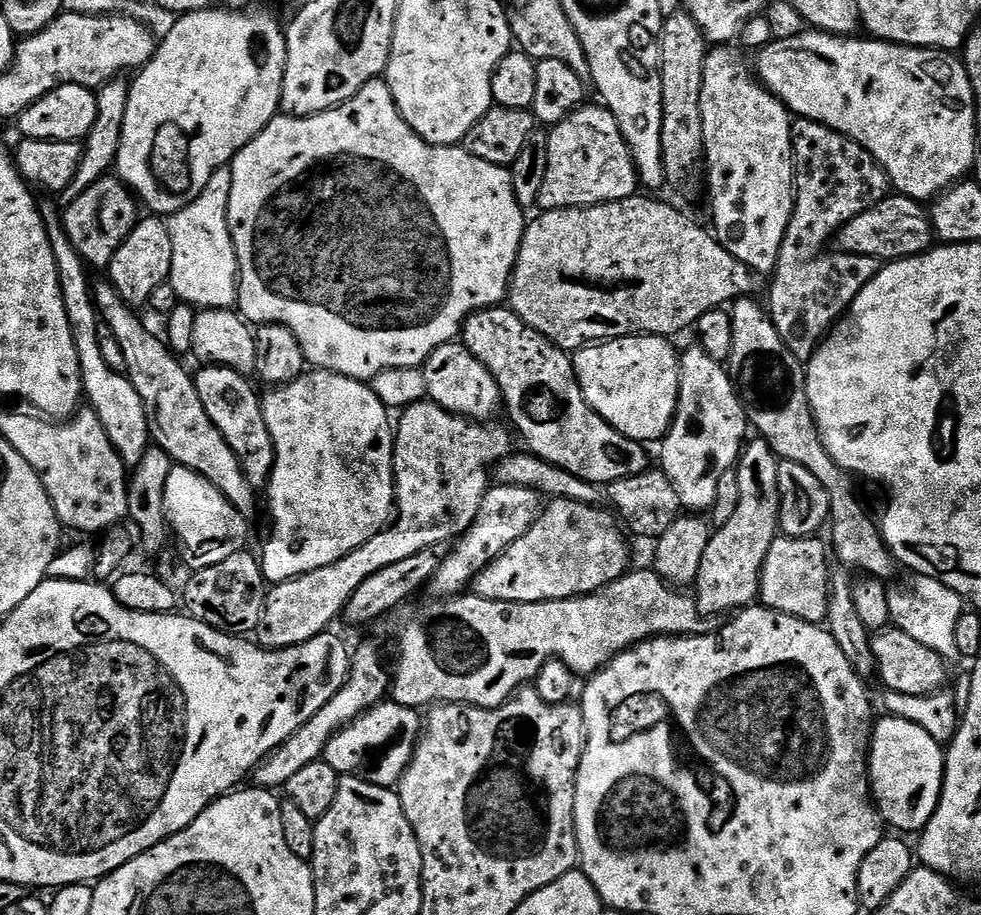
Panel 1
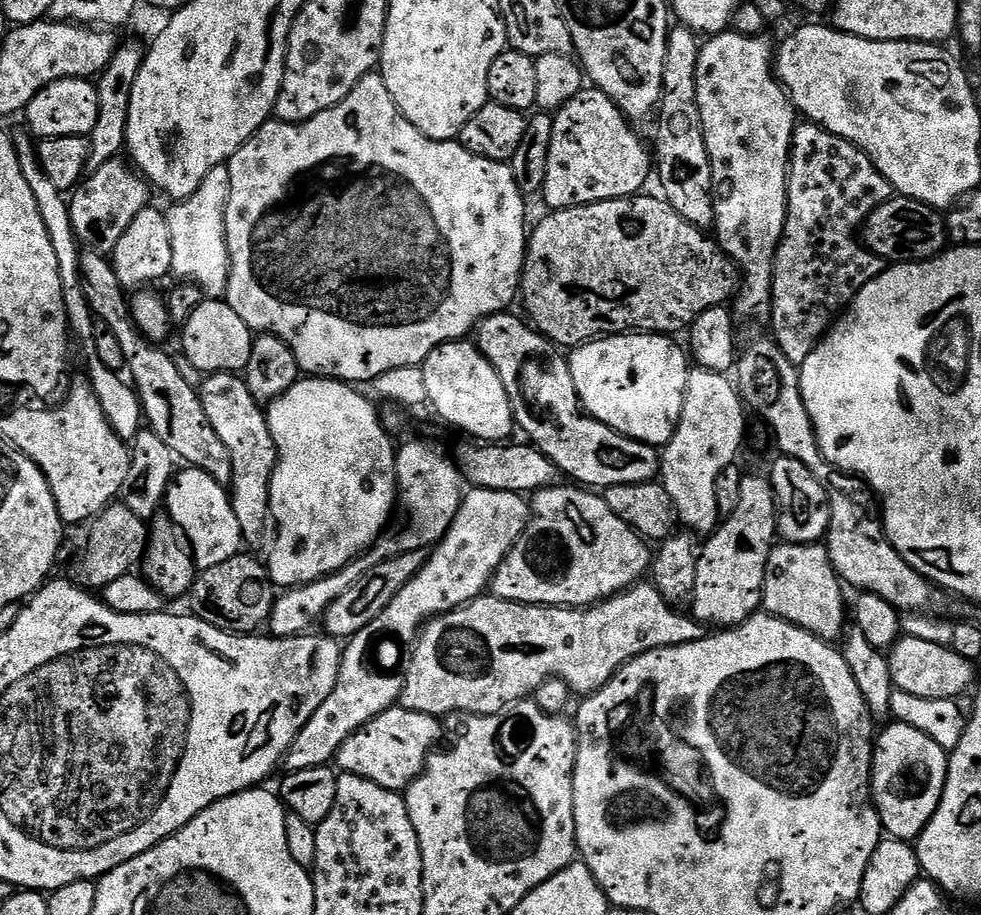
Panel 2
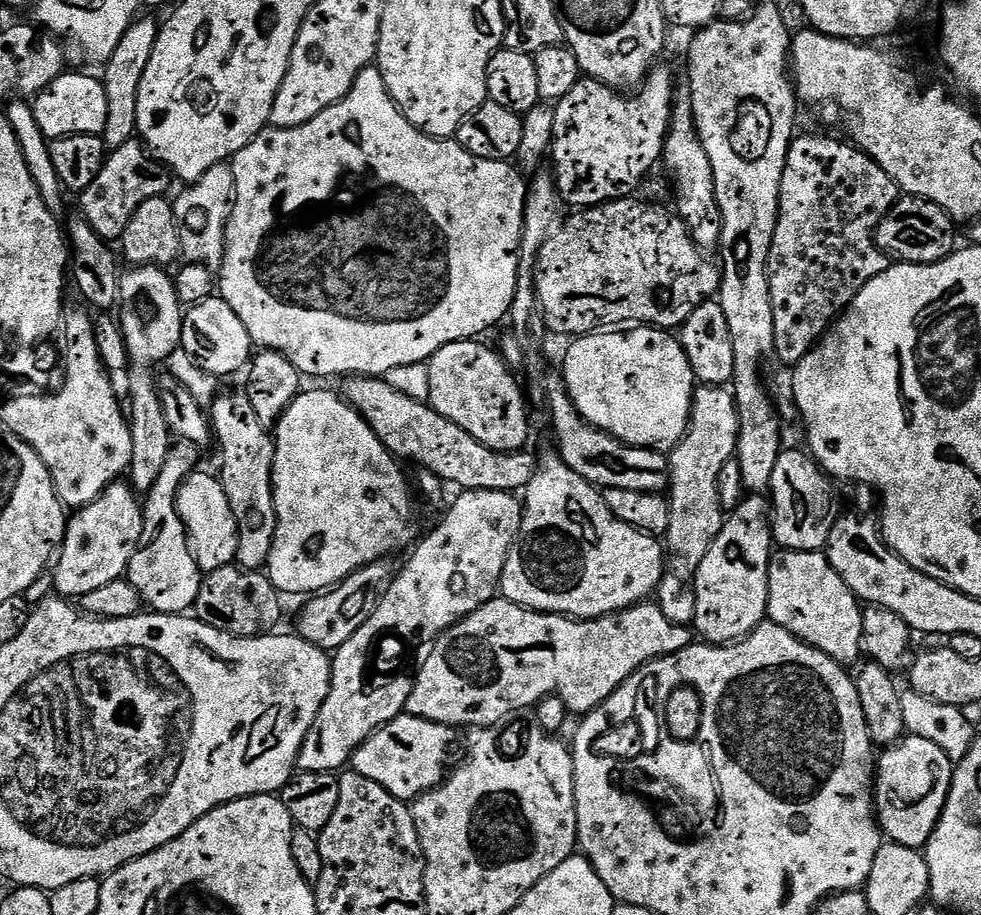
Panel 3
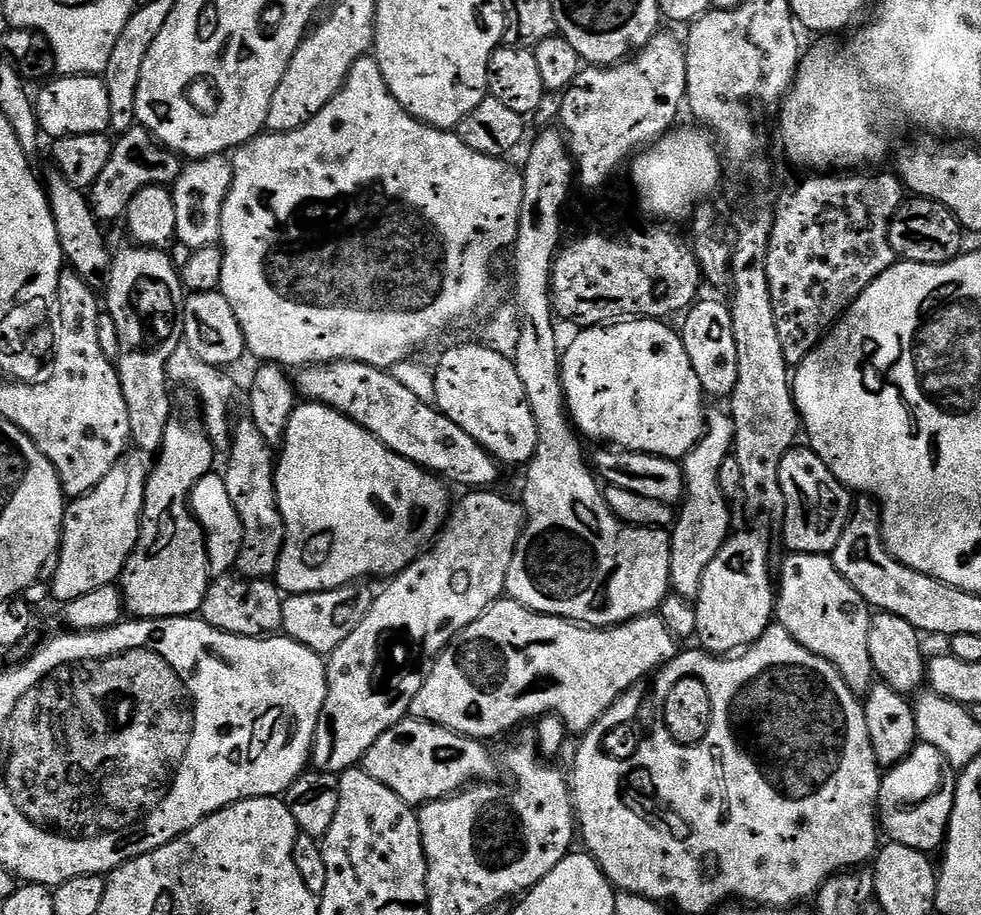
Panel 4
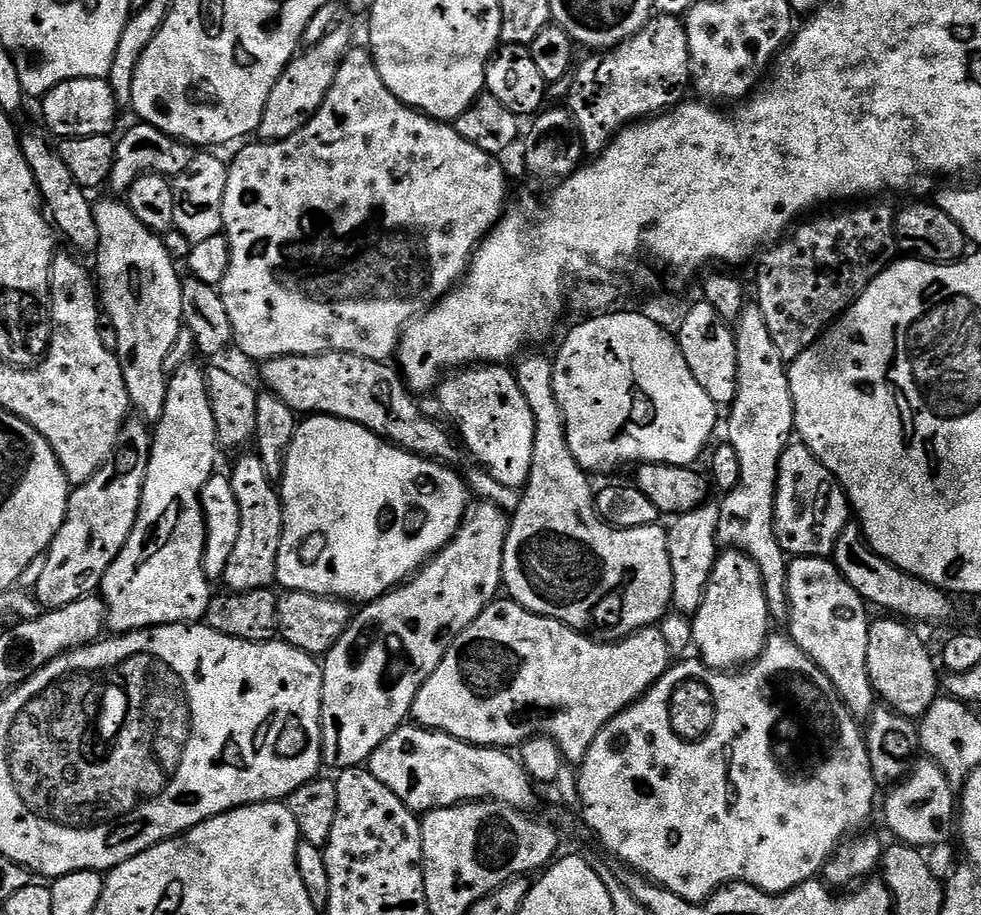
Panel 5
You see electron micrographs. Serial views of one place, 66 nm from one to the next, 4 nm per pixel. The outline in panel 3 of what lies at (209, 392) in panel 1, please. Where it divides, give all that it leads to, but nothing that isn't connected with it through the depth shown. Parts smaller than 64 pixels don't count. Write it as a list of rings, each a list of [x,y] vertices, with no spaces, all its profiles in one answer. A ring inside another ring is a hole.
[[[243,391],[222,393],[213,402],[212,412],[210,408],[210,423],[218,444],[220,440],[220,456],[224,459],[218,479],[240,527],[235,563],[242,568],[263,569],[276,537],[276,503],[272,489],[276,442],[273,433],[262,426],[254,406],[250,406],[250,398]]]

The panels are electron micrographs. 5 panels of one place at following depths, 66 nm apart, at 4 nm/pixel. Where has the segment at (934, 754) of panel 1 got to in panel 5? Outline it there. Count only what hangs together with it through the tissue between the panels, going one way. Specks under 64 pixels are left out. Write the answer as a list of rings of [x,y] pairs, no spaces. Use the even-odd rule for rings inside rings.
[[[917,763],[905,780],[891,789],[884,800],[884,820],[901,844],[910,844],[913,848],[929,850],[935,844],[944,844],[948,835],[954,832],[954,821],[958,816],[958,796],[954,785],[937,764]]]

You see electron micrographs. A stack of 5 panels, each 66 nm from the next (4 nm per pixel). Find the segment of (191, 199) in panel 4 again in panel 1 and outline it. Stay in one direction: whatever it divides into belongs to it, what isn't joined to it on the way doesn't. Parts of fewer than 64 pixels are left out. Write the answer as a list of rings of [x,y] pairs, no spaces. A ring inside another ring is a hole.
[[[231,167],[220,168],[206,182],[206,190],[194,198],[182,210],[178,210],[167,221],[170,242],[174,246],[174,258],[172,259],[172,274],[170,288],[176,291],[176,300],[192,305],[197,310],[206,308],[235,309],[240,294],[240,281],[238,279],[238,258],[234,250],[234,242],[228,225],[228,207],[230,206],[230,186],[232,185]]]

